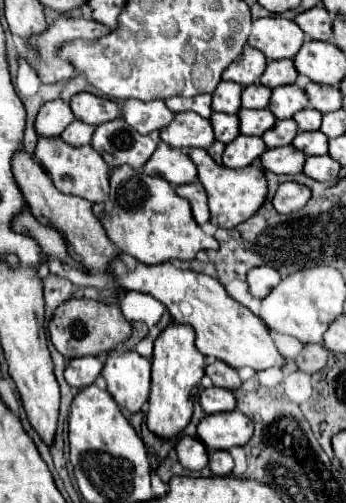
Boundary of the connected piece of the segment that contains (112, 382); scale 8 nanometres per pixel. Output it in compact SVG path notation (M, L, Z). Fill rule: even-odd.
M111 350L107 352L101 376L107 380L107 390L111 390L115 402L135 414L149 398L149 372L151 362L137 352Z

